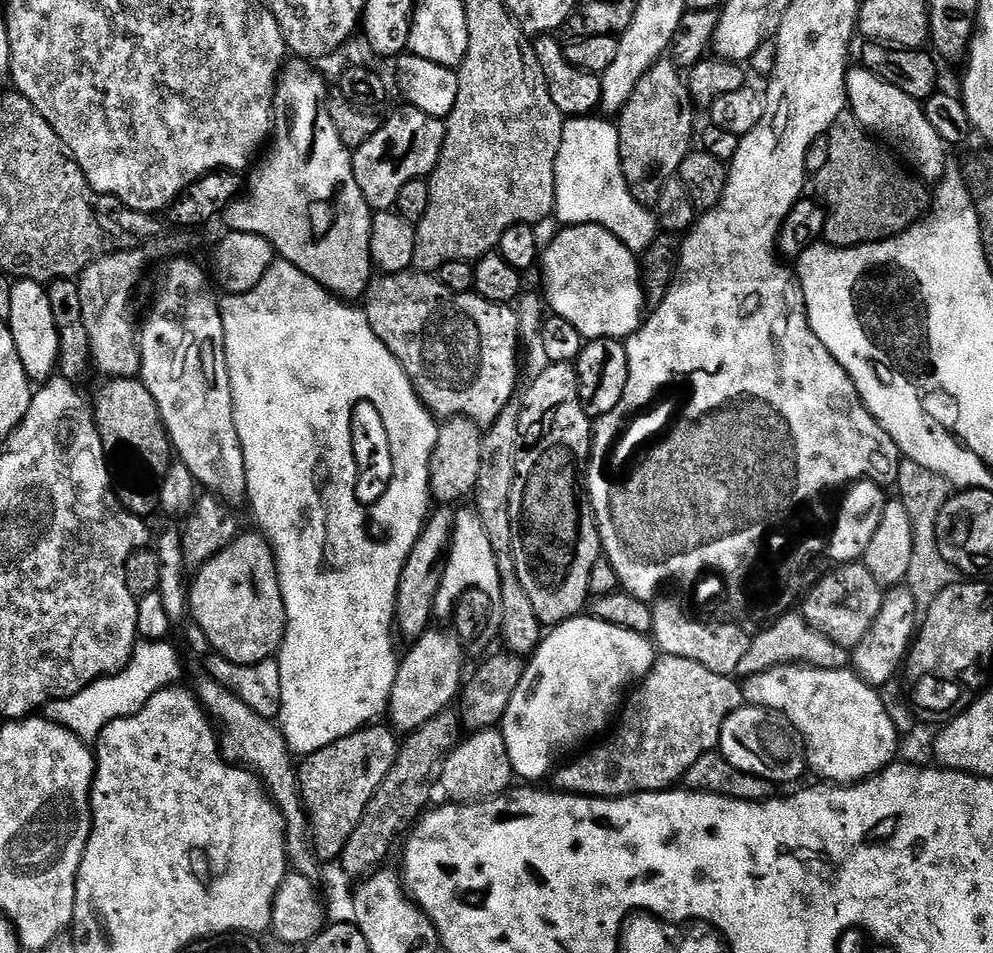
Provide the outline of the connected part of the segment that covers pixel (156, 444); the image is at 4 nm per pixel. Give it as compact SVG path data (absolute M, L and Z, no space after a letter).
M120 376L107 380L110 381L104 383L92 397L93 416L104 450L112 452L131 447L141 456L144 465L151 466L158 474L165 473L172 462L171 444L154 398L139 379L124 380Z

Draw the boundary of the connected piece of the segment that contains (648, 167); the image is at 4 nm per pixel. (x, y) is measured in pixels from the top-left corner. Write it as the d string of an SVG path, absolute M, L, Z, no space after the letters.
M670 60L657 61L636 83L616 124L620 139L620 165L628 187L636 184L636 192L644 192L644 196L648 196L648 192L662 192L664 183L679 173L684 157L690 151L688 139L692 132L682 128L682 108L689 100L687 83Z

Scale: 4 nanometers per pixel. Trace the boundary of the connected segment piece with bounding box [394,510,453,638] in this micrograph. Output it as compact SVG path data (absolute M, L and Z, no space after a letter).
M436 510L429 515L420 536L414 542L406 562L402 566L402 574L396 590L395 623L408 638L415 638L429 631L431 620L436 611L436 595L440 589L442 565L450 551L453 530L453 513L448 510Z

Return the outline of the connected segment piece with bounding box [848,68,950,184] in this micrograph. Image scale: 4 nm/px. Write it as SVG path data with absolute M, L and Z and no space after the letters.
M861 69L853 71L852 81L848 84L848 101L852 116L861 128L870 134L877 134L876 132L882 131L883 128L888 128L898 130L902 135L908 136L916 146L914 152L920 158L927 178L933 184L939 183L948 169L950 146L925 116L923 105L915 97L885 82L869 69Z

